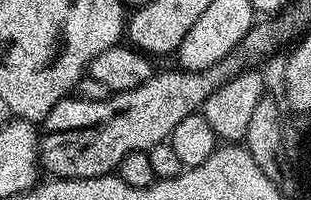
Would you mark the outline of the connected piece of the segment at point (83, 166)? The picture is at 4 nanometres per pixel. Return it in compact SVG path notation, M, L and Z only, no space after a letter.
M282 16L260 19L249 30L249 34L245 34L245 38L235 47L235 51L230 52L221 62L217 62L217 66L209 66L209 70L201 70L200 72L156 71L151 79L146 80L141 86L137 86L133 90L116 92L101 102L78 98L68 98L57 102L57 106L53 106L53 110L49 110L49 114L41 121L43 133L39 137L40 169L48 177L61 180L110 176L118 169L121 158L125 158L125 154L147 152L153 146L170 141L174 128L185 118L196 115L202 109L205 98L209 98L209 94L213 94L213 90L225 86L225 82L229 82L229 78L233 78L237 73L244 71L250 65L247 64L250 60L265 59L269 52L273 51L292 34L295 26L294 18Z

